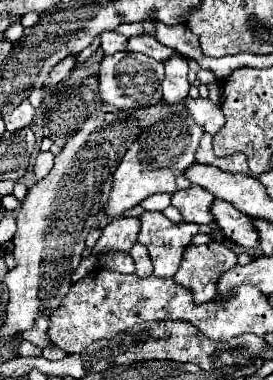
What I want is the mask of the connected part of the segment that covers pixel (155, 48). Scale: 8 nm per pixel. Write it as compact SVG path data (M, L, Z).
M148 34L132 36L132 38L128 40L128 50L130 50L130 52L142 52L142 54L154 58L154 60L160 60L160 62L172 58L172 54L178 54L174 48L168 48L168 46L160 44L154 36L150 38Z

